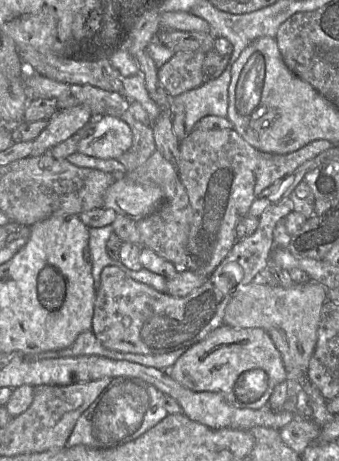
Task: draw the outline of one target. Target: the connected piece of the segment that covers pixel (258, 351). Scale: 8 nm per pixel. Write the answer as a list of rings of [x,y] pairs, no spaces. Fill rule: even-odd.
[[[223,324],[203,340],[188,347],[169,369],[169,376],[193,391],[218,393],[234,407],[257,410],[268,405],[275,387],[287,380],[287,371],[268,331],[262,328],[234,328]]]

